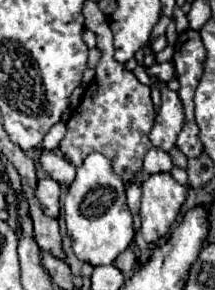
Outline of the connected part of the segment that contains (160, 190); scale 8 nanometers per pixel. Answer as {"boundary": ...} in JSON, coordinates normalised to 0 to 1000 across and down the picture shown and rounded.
{"boundary":[[[740,593],[740,600],[702,600],[674,628],[665,628],[665,676],[656,676],[656,800],[665,821],[712,841],[740,821],[758,821],[786,800],[786,779],[814,766],[842,703],[860,697],[860,641],[842,641],[786,593]]]}

